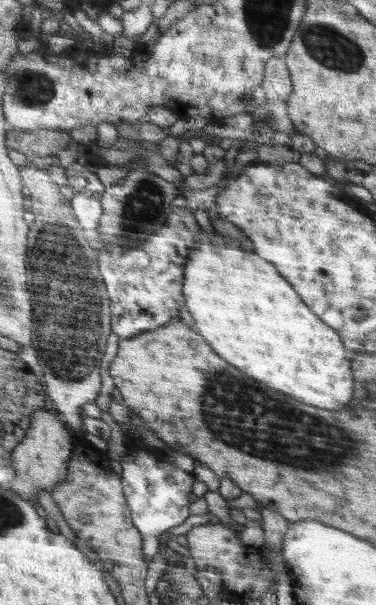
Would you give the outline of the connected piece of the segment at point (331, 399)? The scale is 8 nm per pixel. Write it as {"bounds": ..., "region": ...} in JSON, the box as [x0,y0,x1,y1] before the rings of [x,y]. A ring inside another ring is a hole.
{"bounds":[184,230,354,410],"region":[[[201,230],[196,236],[198,243],[192,244],[193,250],[191,251],[191,262],[185,267],[185,280],[184,280],[184,296],[186,297],[186,307],[188,312],[192,315],[196,324],[194,329],[199,334],[204,334],[204,338],[208,338],[207,342],[212,342],[212,350],[216,350],[216,354],[224,354],[224,358],[228,358],[228,362],[232,362],[232,366],[244,370],[246,374],[252,374],[252,378],[256,378],[258,382],[262,384],[268,384],[270,388],[278,390],[278,392],[284,392],[304,404],[310,404],[310,406],[318,406],[318,408],[326,408],[326,410],[342,410],[354,396],[354,376],[352,376],[352,370],[350,370],[350,360],[346,356],[346,348],[340,340],[340,336],[336,334],[334,328],[326,326],[302,300],[300,296],[294,292],[294,288],[290,286],[290,282],[286,282],[274,268],[274,264],[262,260],[260,256],[256,254],[246,254],[238,244],[234,242],[224,242],[222,234],[220,236],[214,236],[214,234],[208,234]]]}

